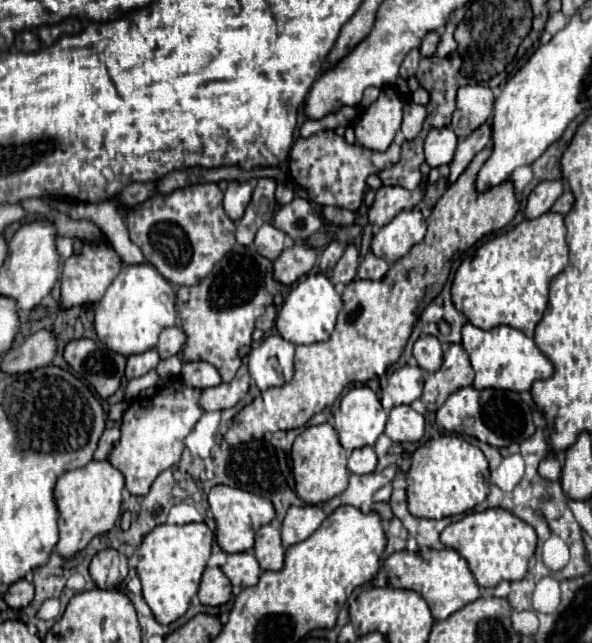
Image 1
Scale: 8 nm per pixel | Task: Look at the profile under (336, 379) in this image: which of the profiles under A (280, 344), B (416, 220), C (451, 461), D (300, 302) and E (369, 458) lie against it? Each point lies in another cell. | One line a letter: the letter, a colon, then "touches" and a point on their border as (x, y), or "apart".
A: touches (291, 376)
B: touches (414, 245)
C: apart
D: touches (331, 332)
E: apart

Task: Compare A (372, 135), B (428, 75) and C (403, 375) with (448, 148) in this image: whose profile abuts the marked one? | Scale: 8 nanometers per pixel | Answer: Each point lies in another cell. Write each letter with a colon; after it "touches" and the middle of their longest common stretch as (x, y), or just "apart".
A: apart
B: touches (438, 127)
C: apart

